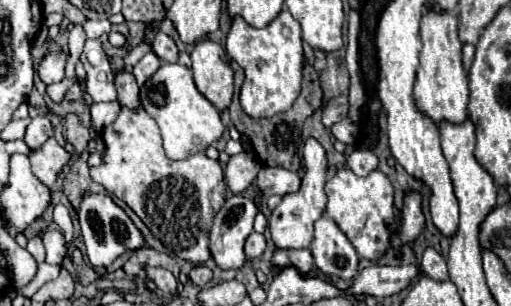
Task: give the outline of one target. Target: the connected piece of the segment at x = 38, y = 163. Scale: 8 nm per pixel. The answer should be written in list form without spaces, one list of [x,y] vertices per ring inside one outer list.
[[[48,139],[38,151],[30,155],[32,163],[32,173],[48,187],[52,187],[62,173],[62,167],[68,163],[70,155],[66,153],[64,147],[56,143],[56,139]]]

